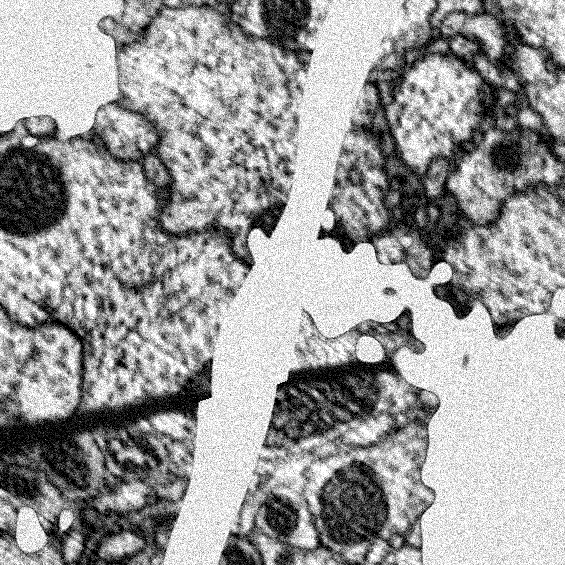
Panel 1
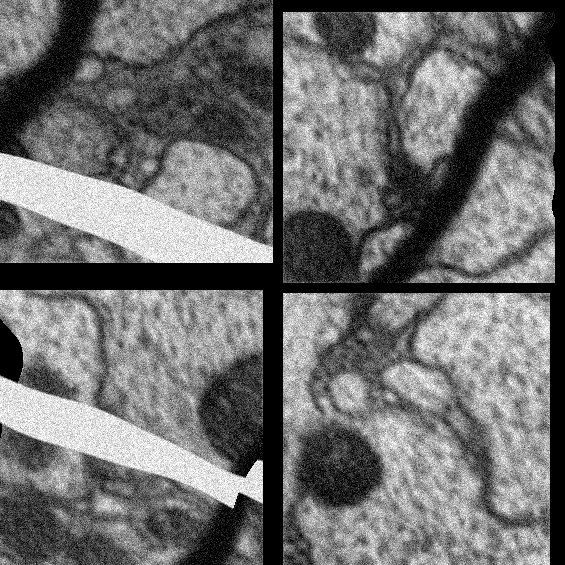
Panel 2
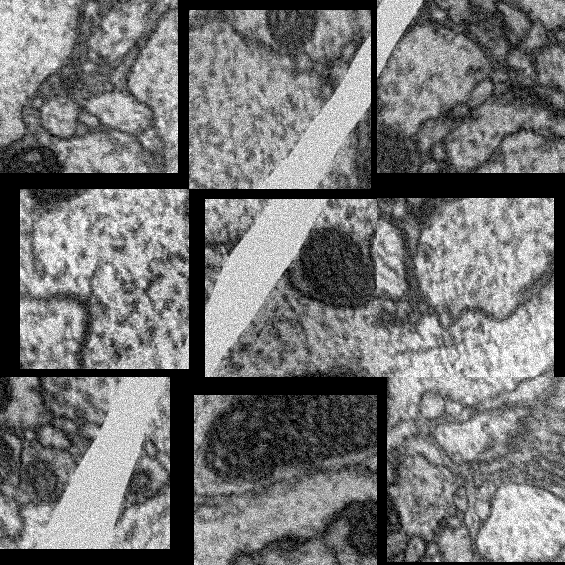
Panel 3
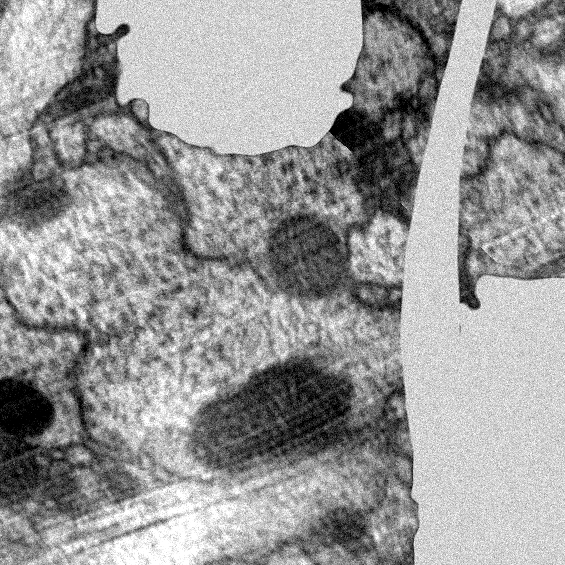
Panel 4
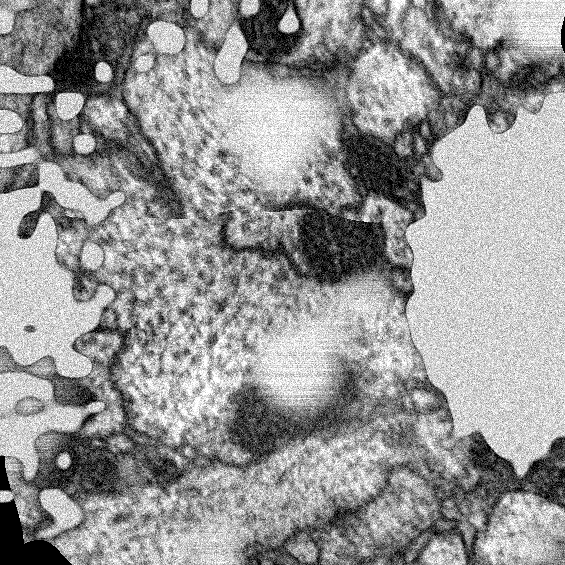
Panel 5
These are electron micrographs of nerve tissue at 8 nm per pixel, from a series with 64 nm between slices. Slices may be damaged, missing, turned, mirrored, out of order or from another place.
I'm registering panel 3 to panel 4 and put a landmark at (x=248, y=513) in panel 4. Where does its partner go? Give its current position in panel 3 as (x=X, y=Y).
(x=276, y=519)

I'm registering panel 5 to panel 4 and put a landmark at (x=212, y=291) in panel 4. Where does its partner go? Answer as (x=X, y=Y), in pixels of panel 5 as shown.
(x=243, y=279)

